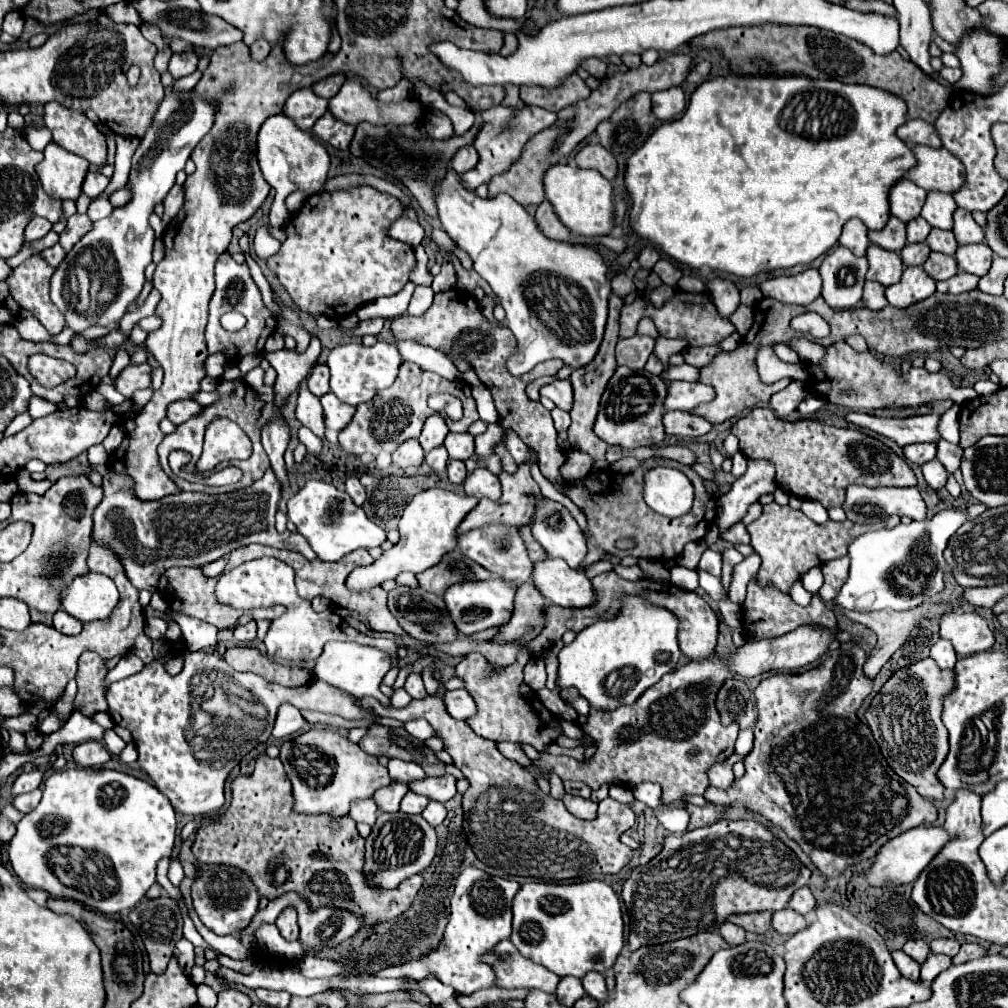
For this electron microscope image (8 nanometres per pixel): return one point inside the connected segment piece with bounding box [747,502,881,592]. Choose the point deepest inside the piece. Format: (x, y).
(789, 543)

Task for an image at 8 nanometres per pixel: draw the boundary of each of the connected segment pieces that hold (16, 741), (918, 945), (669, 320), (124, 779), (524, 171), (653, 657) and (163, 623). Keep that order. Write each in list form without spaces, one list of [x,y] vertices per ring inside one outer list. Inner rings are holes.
[[[11,730],[11,738],[7,742],[7,748],[11,748],[13,754],[23,754],[23,750],[27,750],[27,744],[25,744],[25,736],[21,732],[13,732]]]
[[[921,938],[919,940],[909,940],[909,942],[905,942],[903,952],[907,956],[911,956],[913,960],[917,960],[919,964],[923,964],[925,958],[929,956],[929,944],[925,940],[921,940]]]
[[[677,292],[665,306],[661,308],[653,308],[649,304],[645,304],[643,300],[635,300],[629,306],[623,306],[621,310],[621,330],[619,330],[619,338],[629,338],[637,332],[637,324],[641,318],[651,318],[659,330],[661,336],[665,338],[685,338],[689,342],[689,346],[715,346],[721,340],[725,340],[727,336],[731,336],[735,332],[735,326],[731,322],[725,322],[719,314],[717,308],[713,306],[713,302],[707,296],[697,296],[697,294],[689,294],[689,292]]]
[[[69,768],[69,770],[61,770],[61,772],[53,772],[47,780],[45,780],[45,788],[43,788],[43,798],[39,802],[39,806],[25,814],[23,820],[17,824],[17,834],[13,836],[13,840],[9,842],[9,860],[11,866],[15,870],[15,874],[31,888],[39,888],[49,892],[55,898],[71,898],[81,902],[83,906],[89,906],[101,914],[113,916],[125,908],[135,908],[135,904],[139,900],[145,898],[147,890],[153,886],[155,882],[155,870],[157,870],[157,862],[161,858],[171,856],[173,850],[173,842],[175,842],[175,810],[169,802],[169,798],[159,792],[153,784],[145,782],[145,780],[117,772],[117,770],[103,770],[103,768]],[[53,846],[79,846],[81,850],[53,850]]]
[[[669,54],[667,58],[663,60],[657,60],[653,66],[645,66],[641,64],[637,70],[627,70],[627,72],[617,72],[615,76],[611,76],[609,80],[603,80],[601,86],[597,90],[591,92],[591,96],[587,100],[581,100],[565,110],[559,112],[559,118],[553,126],[545,128],[541,134],[535,134],[531,140],[529,140],[529,146],[525,146],[521,158],[509,168],[509,172],[505,174],[499,174],[497,178],[491,178],[489,180],[489,196],[495,196],[499,192],[505,192],[509,196],[513,196],[513,200],[517,200],[519,204],[523,206],[529,206],[529,204],[539,204],[545,200],[543,196],[543,186],[541,186],[541,178],[543,178],[543,172],[551,166],[551,164],[557,164],[559,158],[563,156],[569,156],[575,146],[587,138],[591,132],[595,132],[595,128],[609,120],[609,116],[625,102],[629,100],[631,96],[635,96],[637,92],[657,92],[657,90],[667,90],[671,86],[679,86],[687,74],[689,74],[689,68],[691,68],[691,56],[685,56],[685,54]]]
[[[625,594],[619,612],[611,620],[599,620],[587,626],[559,652],[557,684],[561,688],[577,688],[593,708],[613,710],[635,702],[645,688],[671,672],[679,658],[675,614],[637,594]]]
[[[147,618],[145,628],[147,628],[145,634],[147,634],[149,638],[163,638],[165,632],[167,632],[167,628],[169,628],[169,624],[167,624],[167,620],[163,620],[163,618]]]

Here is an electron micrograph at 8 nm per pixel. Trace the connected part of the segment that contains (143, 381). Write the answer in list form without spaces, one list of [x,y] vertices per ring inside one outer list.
[[[145,362],[145,364],[139,364],[139,366],[127,366],[115,380],[115,388],[131,398],[137,390],[145,390],[151,386],[151,372],[153,368]]]

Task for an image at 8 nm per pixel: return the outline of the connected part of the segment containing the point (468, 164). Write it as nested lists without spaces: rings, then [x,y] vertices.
[[[465,146],[465,148],[457,150],[457,154],[453,156],[453,160],[451,160],[451,168],[453,168],[455,172],[463,174],[463,172],[471,170],[471,168],[477,164],[477,160],[479,160],[479,156],[477,156],[475,148],[473,148],[473,146]]]

